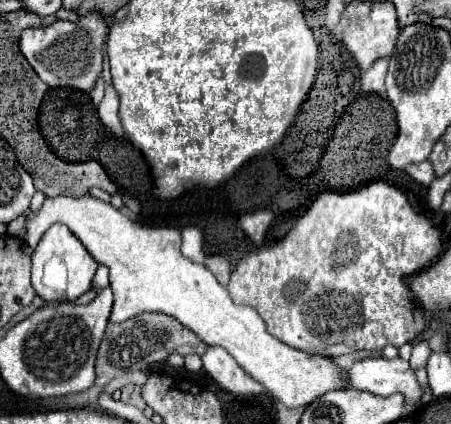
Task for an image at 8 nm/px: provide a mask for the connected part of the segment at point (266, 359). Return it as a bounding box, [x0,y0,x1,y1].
[26,196,344,408]

